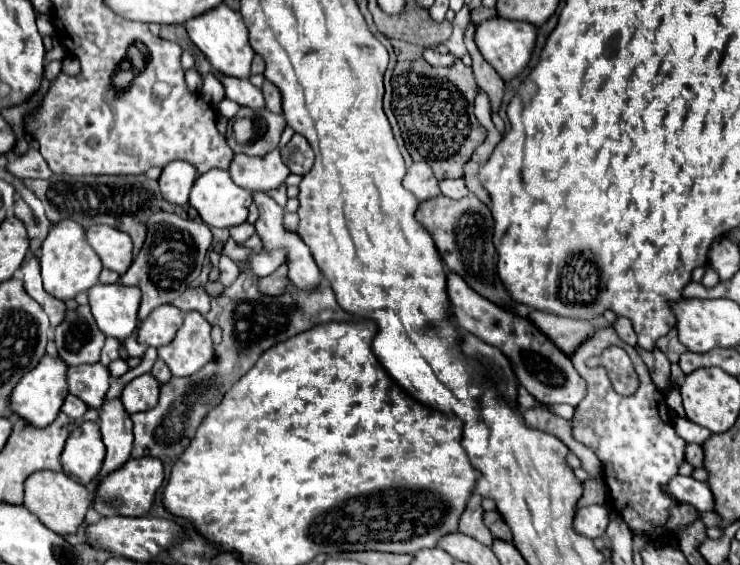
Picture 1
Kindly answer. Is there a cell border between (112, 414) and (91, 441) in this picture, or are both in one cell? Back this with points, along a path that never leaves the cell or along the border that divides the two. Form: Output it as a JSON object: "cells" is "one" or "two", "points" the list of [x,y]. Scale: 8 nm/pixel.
{"cells":"two","points":[[92,486],[106,456],[106,446],[103,442],[100,424]]}

